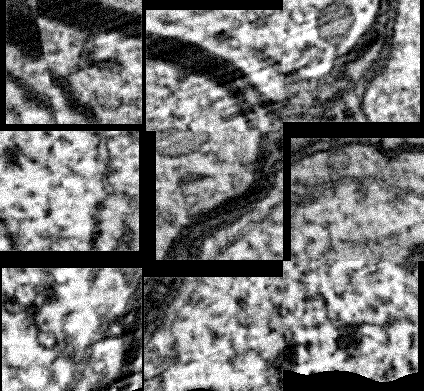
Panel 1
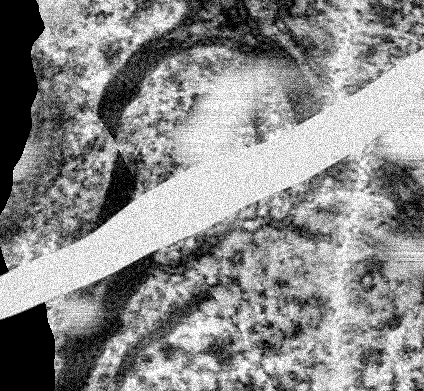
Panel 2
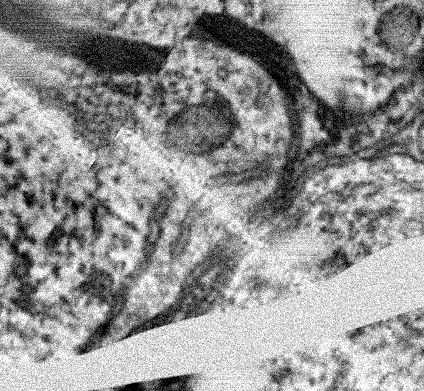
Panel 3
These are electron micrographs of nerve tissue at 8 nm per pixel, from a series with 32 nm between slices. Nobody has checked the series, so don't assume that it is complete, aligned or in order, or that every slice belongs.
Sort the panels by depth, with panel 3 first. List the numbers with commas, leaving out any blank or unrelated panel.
3, 2, 1

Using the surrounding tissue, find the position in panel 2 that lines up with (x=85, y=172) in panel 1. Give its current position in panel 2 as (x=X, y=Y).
(x=268, y=240)

